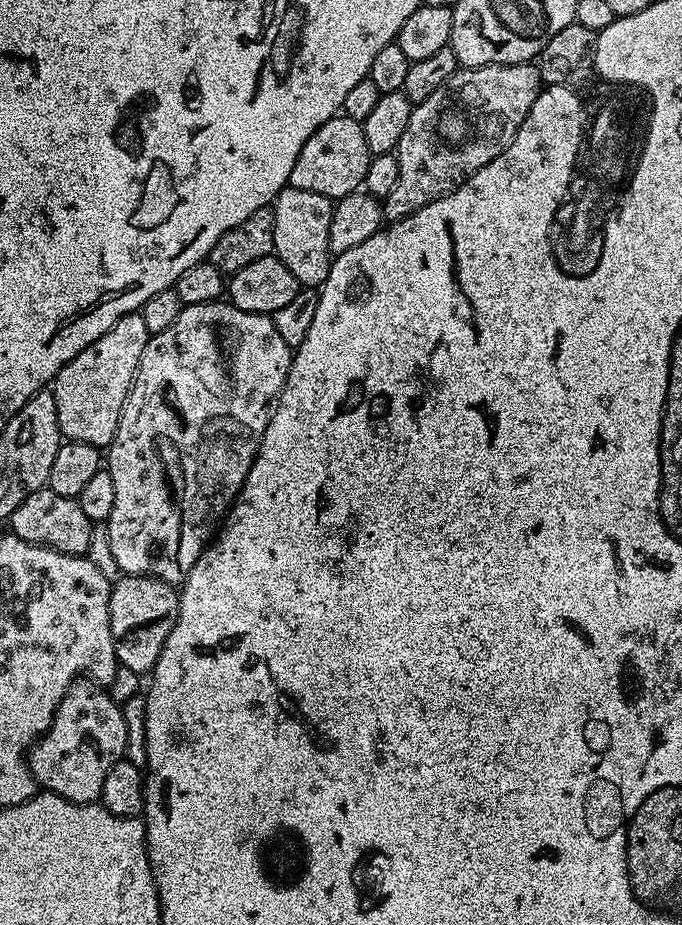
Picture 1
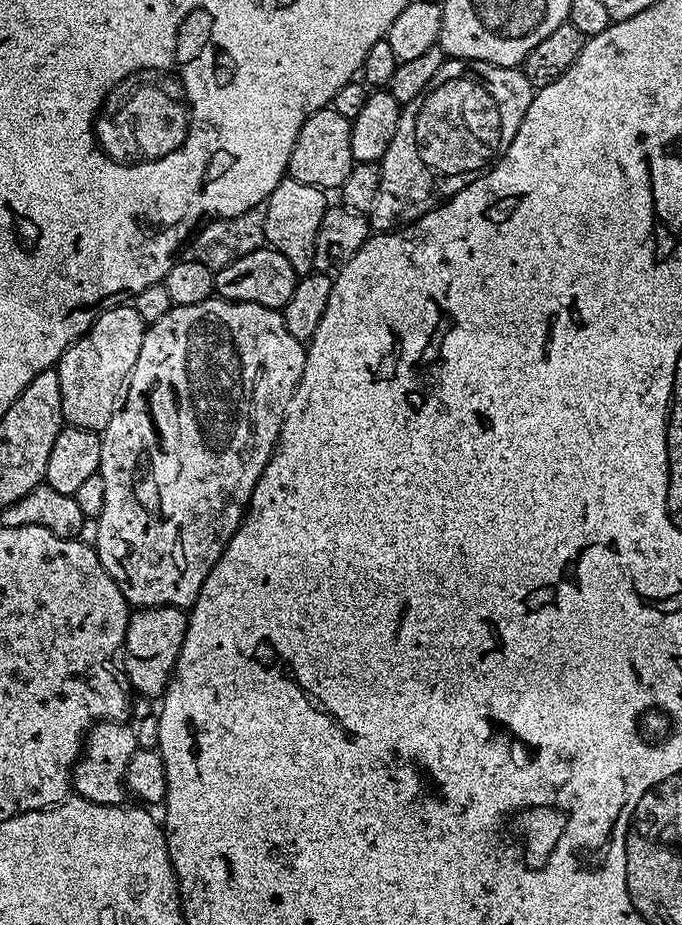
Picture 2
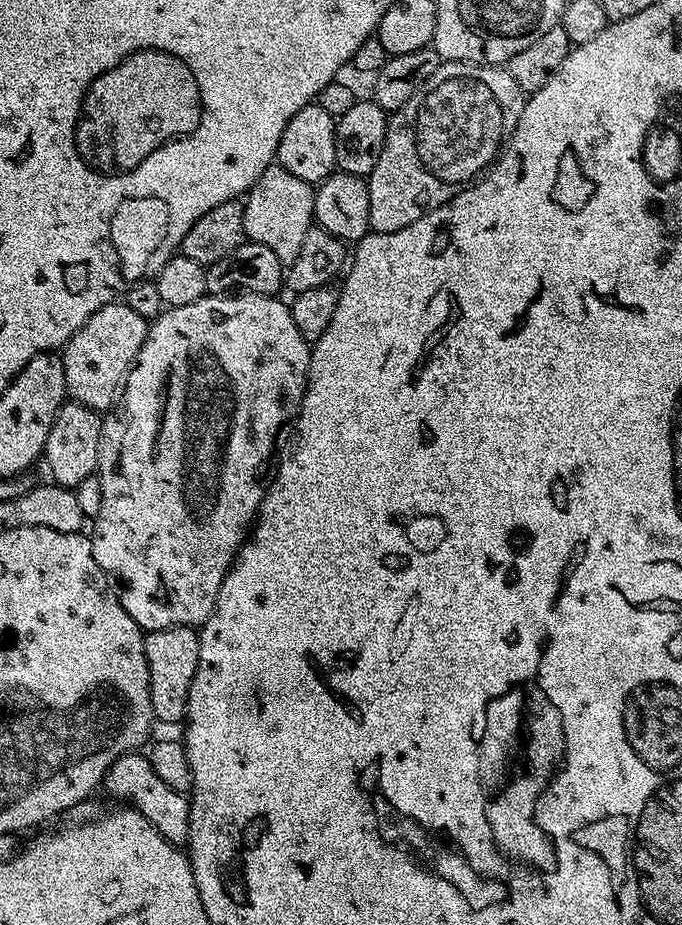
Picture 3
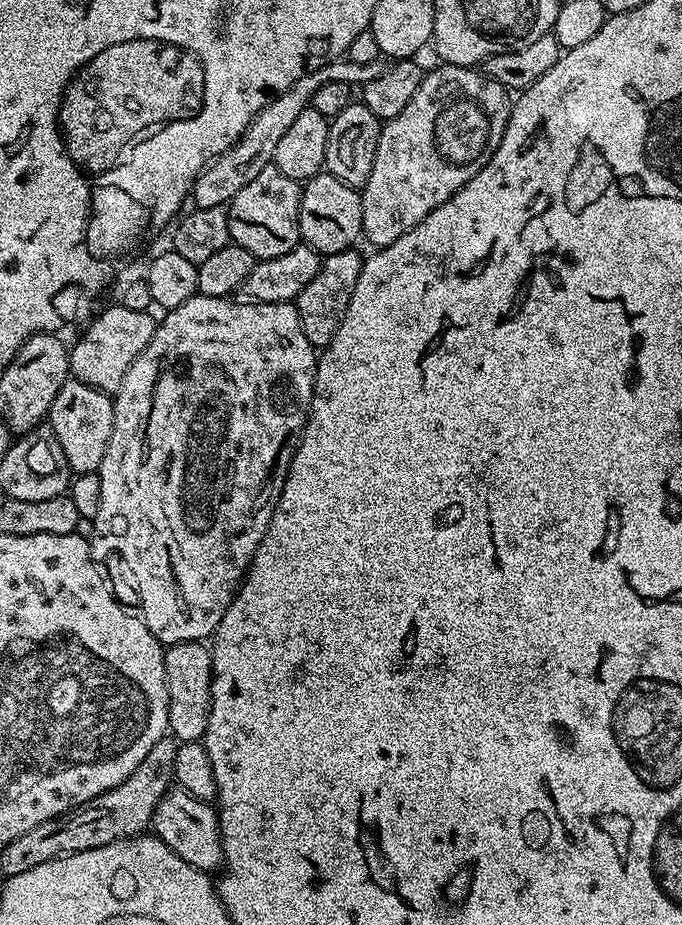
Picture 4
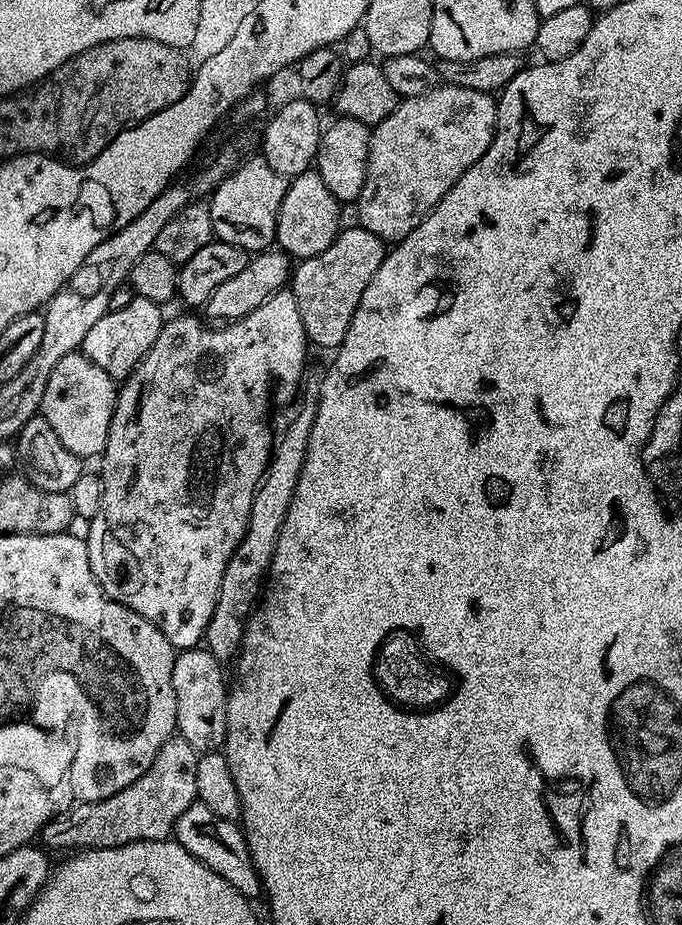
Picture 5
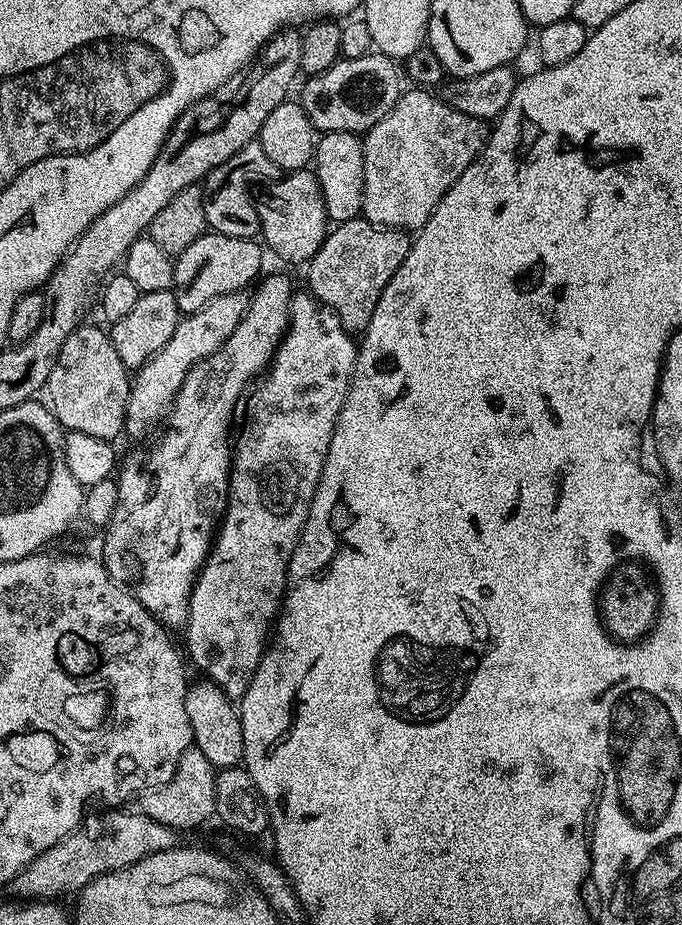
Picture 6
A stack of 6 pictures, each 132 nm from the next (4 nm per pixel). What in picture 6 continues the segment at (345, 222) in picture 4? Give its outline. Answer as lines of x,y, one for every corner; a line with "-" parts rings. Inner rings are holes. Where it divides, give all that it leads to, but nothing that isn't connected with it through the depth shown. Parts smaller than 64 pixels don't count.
299,168
296,172
281,175
280,179
267,185
259,193
256,209
260,215
259,235
268,243
267,251
289,260
292,264
307,265
318,254
322,242
330,231
326,214
326,202
322,198
322,186
315,171

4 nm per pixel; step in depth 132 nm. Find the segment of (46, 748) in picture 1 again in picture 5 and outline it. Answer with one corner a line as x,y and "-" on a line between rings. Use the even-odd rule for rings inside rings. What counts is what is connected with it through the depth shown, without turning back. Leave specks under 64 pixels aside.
197,802
190,805
186,814
182,814
182,818
178,818
174,839
191,856
198,858
198,862
210,866
210,870
214,870
214,874
226,878
226,882
230,882
230,886
234,886
238,890
238,894
242,894
253,902
259,901
258,898
261,899
260,876
252,864
244,830
239,823
226,818
218,818
218,814
214,814
214,810
210,810
210,806

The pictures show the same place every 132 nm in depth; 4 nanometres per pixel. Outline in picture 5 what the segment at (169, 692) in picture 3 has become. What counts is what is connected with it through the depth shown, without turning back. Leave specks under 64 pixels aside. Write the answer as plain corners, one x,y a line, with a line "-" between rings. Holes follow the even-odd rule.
197,646
177,651
172,679
176,695
176,732
186,742
190,742
190,746
194,746
200,754
214,752
224,747
228,717
222,713
226,708
229,685
224,684
224,672
220,668
223,668
222,661
214,658
214,654
210,654
207,647

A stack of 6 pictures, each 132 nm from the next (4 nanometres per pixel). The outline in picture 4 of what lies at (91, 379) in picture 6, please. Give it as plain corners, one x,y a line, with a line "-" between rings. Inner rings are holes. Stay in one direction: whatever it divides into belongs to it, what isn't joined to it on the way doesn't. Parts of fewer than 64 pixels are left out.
69,378
62,390
58,390
58,398
54,398
54,406
50,406
46,424
58,438
58,446
62,446
62,454
66,454
66,462
73,473
99,473
114,430
113,397
86,382

